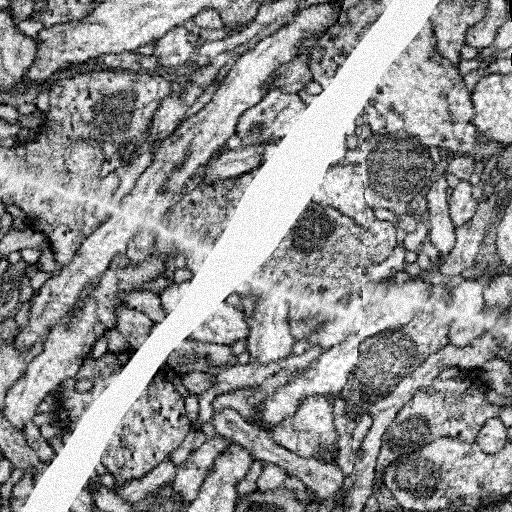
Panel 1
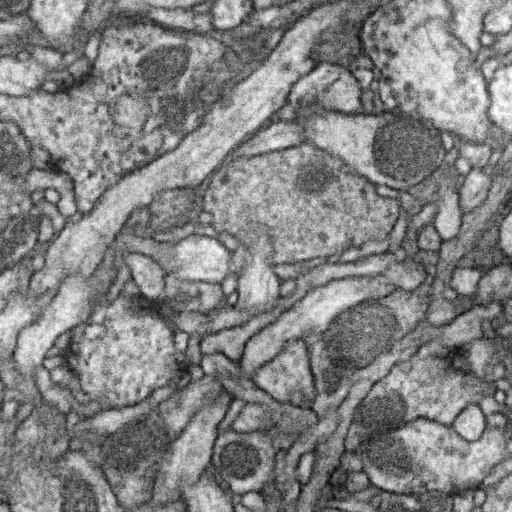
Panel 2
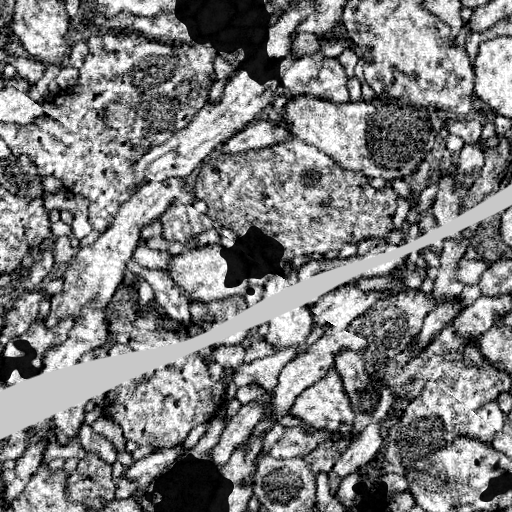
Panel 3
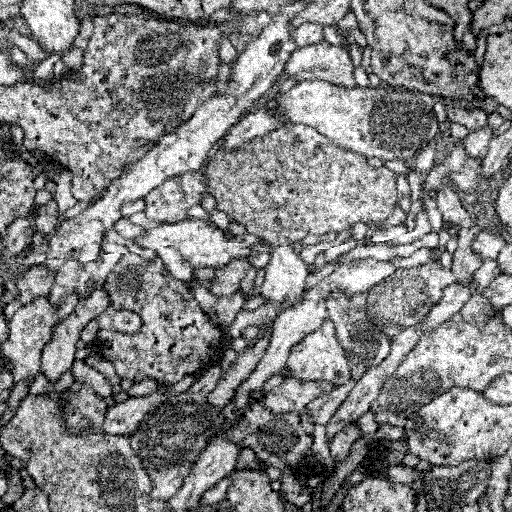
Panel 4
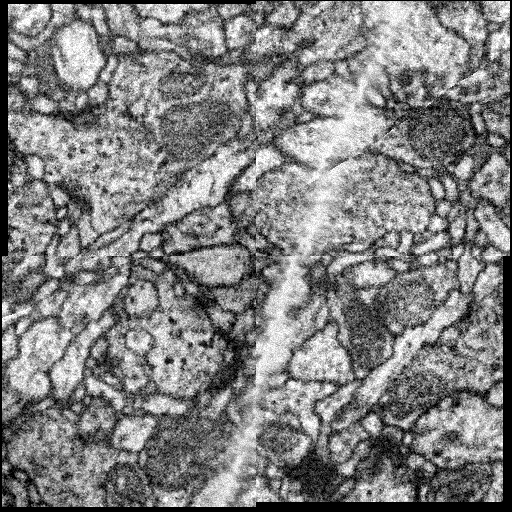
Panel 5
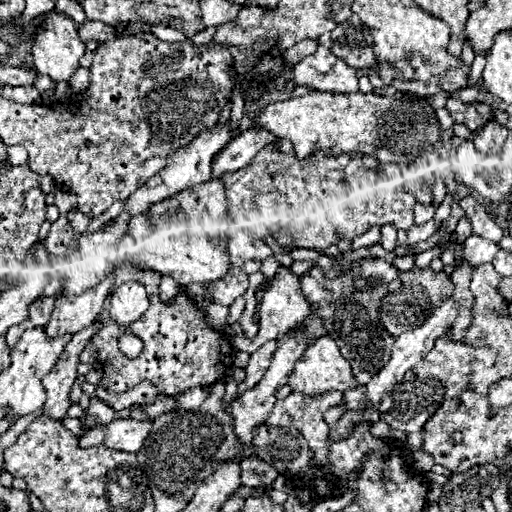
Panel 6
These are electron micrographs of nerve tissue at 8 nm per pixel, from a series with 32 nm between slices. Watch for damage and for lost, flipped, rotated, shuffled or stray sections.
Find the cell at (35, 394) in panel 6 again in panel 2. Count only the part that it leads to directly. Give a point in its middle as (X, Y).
(0, 334)

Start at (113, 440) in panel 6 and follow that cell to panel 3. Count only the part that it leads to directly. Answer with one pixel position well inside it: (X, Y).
(138, 477)

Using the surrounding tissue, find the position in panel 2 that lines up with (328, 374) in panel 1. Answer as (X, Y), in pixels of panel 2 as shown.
(309, 317)

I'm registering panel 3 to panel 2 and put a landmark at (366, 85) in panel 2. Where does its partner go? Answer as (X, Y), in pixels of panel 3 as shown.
(351, 71)

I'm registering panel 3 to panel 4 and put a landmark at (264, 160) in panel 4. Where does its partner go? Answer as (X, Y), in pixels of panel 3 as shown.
(260, 173)

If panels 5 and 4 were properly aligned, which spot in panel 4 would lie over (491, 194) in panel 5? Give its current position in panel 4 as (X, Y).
(454, 184)

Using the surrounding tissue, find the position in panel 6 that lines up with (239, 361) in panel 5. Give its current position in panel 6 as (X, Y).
(230, 356)

